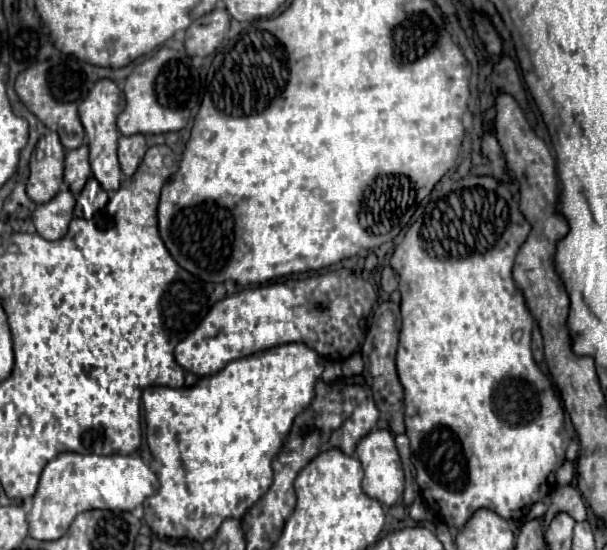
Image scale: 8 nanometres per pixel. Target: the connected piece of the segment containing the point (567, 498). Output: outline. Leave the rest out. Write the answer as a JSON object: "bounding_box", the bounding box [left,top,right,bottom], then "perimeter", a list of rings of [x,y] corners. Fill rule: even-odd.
{"bounding_box":[542,486,586,533],"perimeter":[[[556,486],[552,490],[552,494],[550,494],[550,498],[552,498],[552,504],[550,504],[550,508],[548,508],[548,512],[546,512],[542,520],[543,533],[550,522],[554,520],[554,516],[560,514],[560,512],[570,514],[576,522],[586,520],[586,504],[576,488],[572,488],[572,486]]]}

